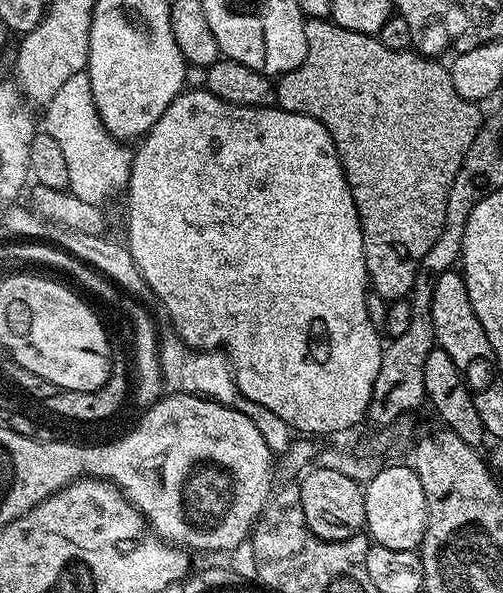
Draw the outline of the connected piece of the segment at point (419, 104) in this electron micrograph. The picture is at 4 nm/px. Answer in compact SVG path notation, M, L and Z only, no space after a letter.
M329 19L325 20L306 20L304 38L308 42L308 54L300 66L291 72L283 72L276 80L276 104L277 107L288 110L289 112L299 112L305 116L316 118L328 130L332 142L338 151L338 161L342 163L342 168L346 171L346 181L352 190L352 198L356 202L356 210L360 218L360 226L364 234L364 258L366 259L366 274L369 287L373 295L383 296L387 302L400 300L409 297L414 288L414 279L418 273L418 268L422 265L424 254L436 242L440 230L444 226L444 210L448 206L448 190L452 190L452 182L460 170L460 162L464 162L464 154L468 154L468 146L476 142L476 134L482 129L484 117L477 103L468 98L460 98L456 94L456 86L452 86L450 69L437 59L422 56L415 50L388 50L377 36L368 34L356 34L352 30L344 30L336 26Z

